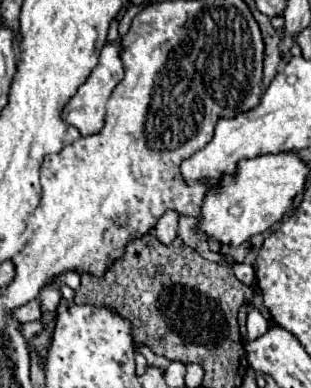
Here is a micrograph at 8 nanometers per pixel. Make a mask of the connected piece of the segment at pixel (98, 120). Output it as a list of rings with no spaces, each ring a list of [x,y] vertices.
[[[111,41],[105,43],[101,53],[99,53],[99,63],[97,67],[89,73],[87,81],[79,87],[77,95],[67,103],[65,111],[63,111],[63,119],[67,123],[71,123],[73,127],[77,127],[81,131],[81,135],[93,135],[95,131],[101,131],[103,127],[103,119],[105,119],[105,103],[111,95],[111,91],[115,89],[115,83],[119,83],[123,79],[123,63],[121,63],[121,43],[119,41]]]

